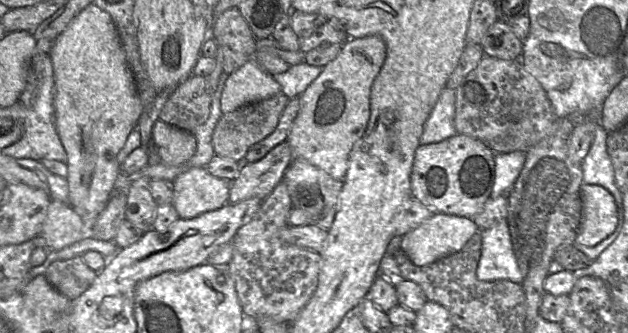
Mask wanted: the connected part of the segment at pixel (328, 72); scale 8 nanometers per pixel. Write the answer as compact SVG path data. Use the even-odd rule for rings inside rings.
M377 35L348 39L342 45L338 56L323 67L320 75L299 96L300 109L286 140L292 148L293 158L304 159L335 180L344 181L350 153L368 126L371 87L385 62L386 55L386 44Z

